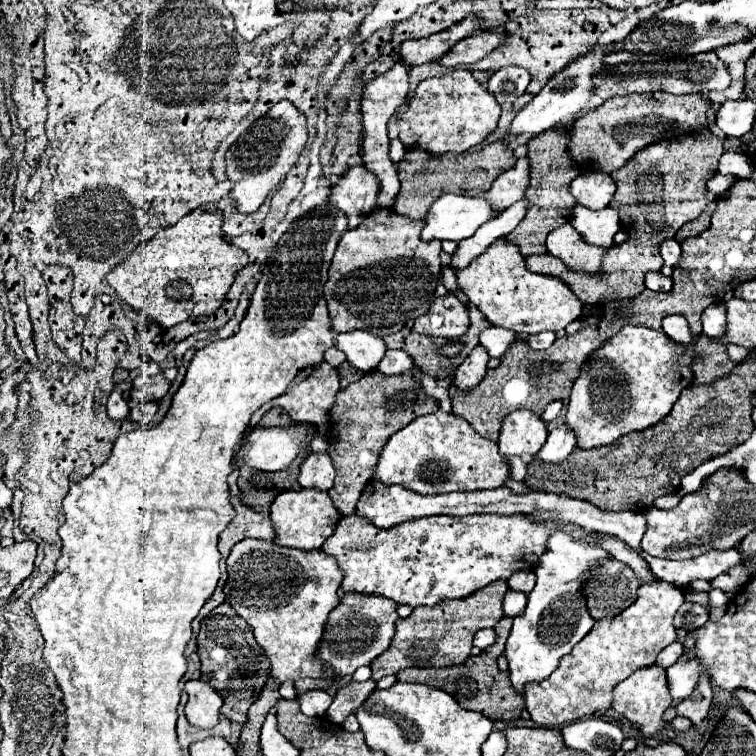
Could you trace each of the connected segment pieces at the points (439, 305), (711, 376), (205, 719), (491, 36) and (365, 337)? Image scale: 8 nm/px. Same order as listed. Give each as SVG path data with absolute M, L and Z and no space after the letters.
M446 294L436 298L424 316L416 318L412 330L428 336L442 336L454 340L460 338L468 330L468 326L470 318L466 304L454 294Z
M700 334L692 346L696 346L696 362L692 362L694 382L696 384L708 384L724 374L730 374L734 366L742 362L732 362L726 354L726 346L720 346L720 342L714 342L714 338L708 338L706 334Z
M188 680L184 684L184 690L188 694L188 702L184 708L184 714L188 722L196 728L214 728L218 724L222 698L216 694L208 684L200 680Z
M490 30L474 32L472 36L464 38L456 46L452 46L440 58L440 64L446 68L454 68L460 64L474 64L474 62L486 58L492 50L496 50L506 40L508 40L508 34L504 34L504 32L490 32Z
M354 330L346 334L338 334L336 348L346 354L346 360L364 372L376 370L376 364L382 360L386 352L384 340L376 340L376 336L366 334L364 330Z

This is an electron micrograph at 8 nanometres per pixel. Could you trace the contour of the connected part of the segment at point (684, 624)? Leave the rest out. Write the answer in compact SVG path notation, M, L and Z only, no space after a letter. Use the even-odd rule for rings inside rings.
M684 602L676 614L676 626L684 630L696 630L706 622L708 622L708 608L694 602Z

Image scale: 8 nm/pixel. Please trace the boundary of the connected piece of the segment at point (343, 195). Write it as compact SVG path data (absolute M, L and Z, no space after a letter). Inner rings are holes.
M360 164L350 168L332 188L330 204L344 210L350 228L356 228L360 226L362 218L374 210L378 194L380 182L376 182L376 174L368 174L368 170L364 170L364 164Z

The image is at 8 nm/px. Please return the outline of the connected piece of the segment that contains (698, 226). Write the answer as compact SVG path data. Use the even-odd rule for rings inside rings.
M722 194L720 198L716 198L714 202L710 202L710 204L706 206L706 210L700 214L700 218L694 218L692 222L686 222L686 224L678 230L676 240L678 240L678 242L682 242L682 240L686 240L688 236L696 236L696 234L704 232L704 228L708 228L708 226L710 226L710 216L712 216L712 212L716 210L718 202L722 202L724 198L726 198L726 194Z

